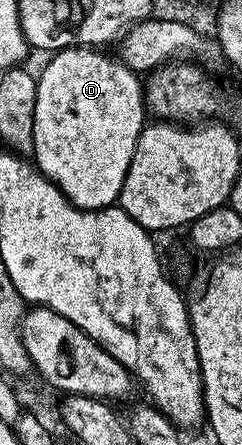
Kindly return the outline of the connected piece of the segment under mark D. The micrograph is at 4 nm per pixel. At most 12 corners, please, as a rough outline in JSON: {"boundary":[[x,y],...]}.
{"boundary":[[92,46],[38,72],[34,163],[74,207],[119,201],[144,84]]}

